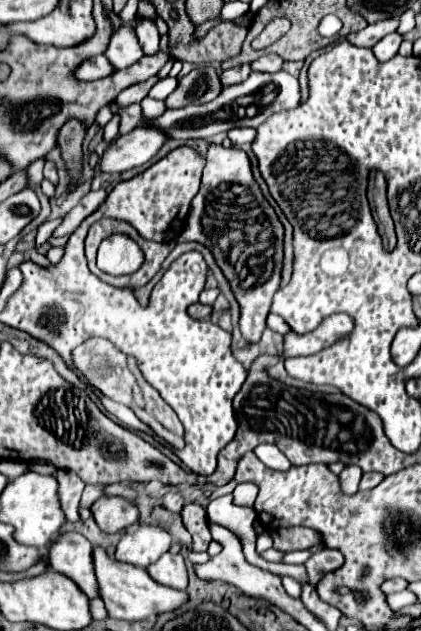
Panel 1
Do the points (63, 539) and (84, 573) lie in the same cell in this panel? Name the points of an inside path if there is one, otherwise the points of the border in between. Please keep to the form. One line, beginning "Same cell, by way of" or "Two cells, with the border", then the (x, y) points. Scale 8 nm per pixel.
Same cell, by way of (78, 554)

